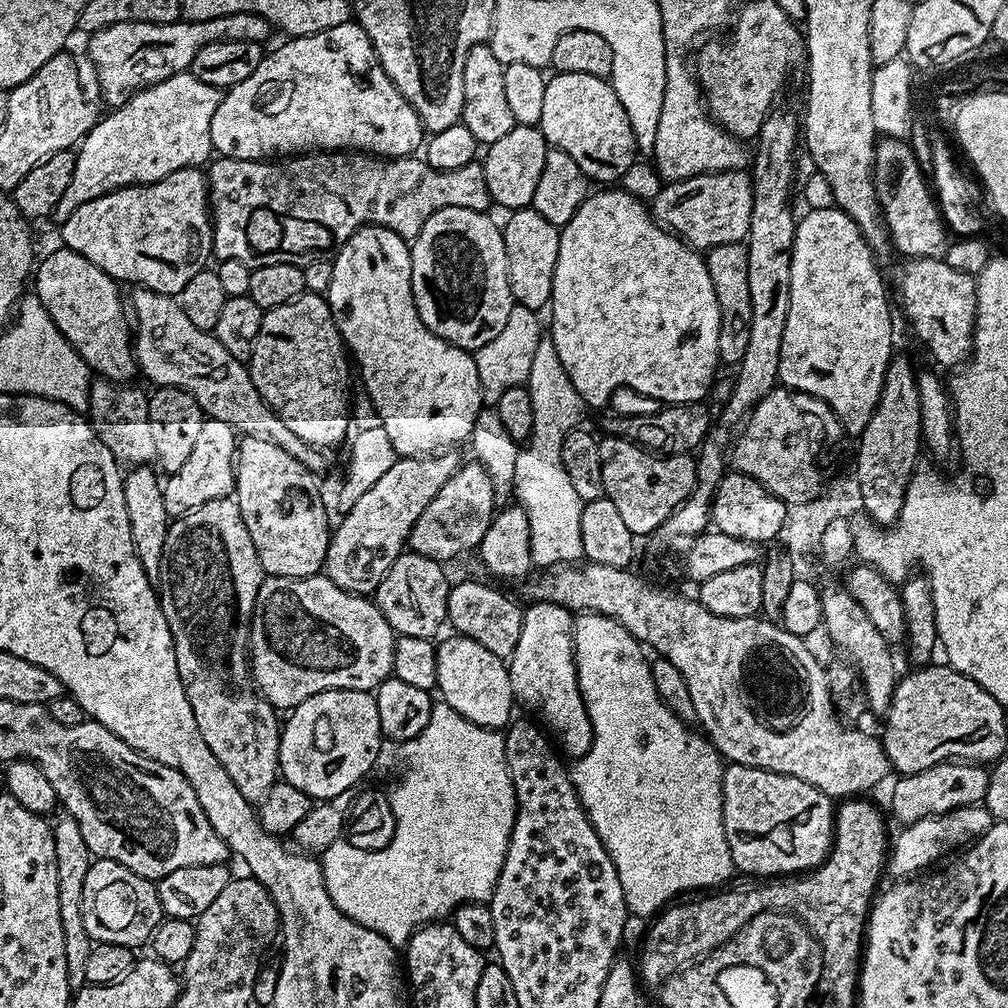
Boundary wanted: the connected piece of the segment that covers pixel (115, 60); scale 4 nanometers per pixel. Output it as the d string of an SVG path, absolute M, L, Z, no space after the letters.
M235 12L213 20L190 20L181 18L174 24L154 22L118 22L100 32L91 33L88 39L87 59L92 61L98 74L103 103L119 106L131 96L145 92L147 88L170 78L179 72L191 69L194 58L206 46L219 40L254 42L264 44L267 36L274 32L267 18L253 12Z

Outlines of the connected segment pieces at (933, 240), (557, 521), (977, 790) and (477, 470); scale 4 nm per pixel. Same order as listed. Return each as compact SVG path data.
M884 138L877 143L876 159L882 165L888 164L888 172L879 173L878 176L878 195L882 209L882 219L888 229L891 243L900 252L905 252L905 257L934 259L943 257L948 251L950 243L950 232L946 227L943 216L936 202L933 189L930 187L929 177L920 169L920 164L916 161L916 156L912 153L912 148L900 138Z
M541 339L539 352L535 355L535 366L528 375L526 387L532 396L534 426L530 443L524 446L529 448L521 447L516 453L514 496L521 500L517 501L526 509L532 535L539 543L540 540L544 544L568 544L571 540L573 543L580 539L582 501L578 494L574 494L570 478L566 478L566 470L560 461L560 447L565 434L581 423L582 401L574 390L551 339Z
M945 762L921 772L901 775L892 788L892 812L901 820L901 825L909 826L955 808L979 805L988 789L989 775L987 767L971 762Z
M483 463L464 464L457 467L456 472L438 490L436 497L422 510L418 522L412 527L408 536L407 547L413 552L422 554L431 560L449 562L455 556L468 552L471 548L480 548L484 543L484 535L490 530L492 518L497 511L498 493L492 485L492 475Z

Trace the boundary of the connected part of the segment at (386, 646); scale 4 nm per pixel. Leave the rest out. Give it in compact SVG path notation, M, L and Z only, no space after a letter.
M320 574L320 596L308 594L308 576L306 576L306 600L312 602L312 610L320 610L320 618L332 622L338 626L344 634L350 634L352 642L358 646L358 660L352 668L348 668L342 674L324 674L324 686L328 686L328 692L335 688L348 688L352 692L372 692L384 680L393 675L392 663L394 662L397 633L392 631L391 626L386 622L386 618L380 613L380 609L368 596L358 596L354 592L342 590L342 586L334 586L334 582L326 574Z

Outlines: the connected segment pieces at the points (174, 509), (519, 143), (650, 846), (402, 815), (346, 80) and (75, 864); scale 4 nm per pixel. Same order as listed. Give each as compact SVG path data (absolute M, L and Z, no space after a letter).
M212 420L202 426L193 453L178 473L163 481L164 501L169 517L185 516L190 510L223 496L232 496L238 467L238 432L232 425Z
M517 124L510 130L510 134L505 134L503 138L498 138L498 142L487 145L485 152L488 153L482 156L482 163L488 179L488 192L492 195L493 201L508 208L507 210L529 207L534 198L534 190L538 190L538 178L542 178L542 166L546 166L548 151L550 151L548 139L541 134L539 127L530 124Z
M595 614L581 615L575 621L574 641L581 698L584 699L585 709L588 711L589 720L592 723L593 742L589 752L575 761L574 767L571 769L572 780L576 784L576 793L580 795L580 801L584 804L584 809L588 811L588 817L602 842L602 846L608 851L614 866L618 870L618 878L622 882L622 890L629 913L633 917L648 916L647 918L652 918L669 903L667 900L671 896L676 896L679 892L688 892L691 888L708 888L711 884L720 884L728 875L733 875L732 855L728 853L728 843L724 837L724 768L722 767L722 757L699 731L696 731L697 733L691 732L688 729L689 725L665 706L663 698L658 694L658 690L652 681L650 660L649 657L644 657L645 649L640 641L635 640L617 620L611 620L609 616L597 616Z
M436 702L432 705L430 722L426 722L426 730L418 734L418 738L403 741L404 748L404 777L396 789L391 789L392 813L396 819L396 833L392 841L386 846L371 850L357 850L347 839L341 838L333 842L322 853L322 867L324 869L324 884L328 887L330 898L338 910L342 910L354 922L358 922L364 928L374 930L382 934L393 946L407 945L412 933L425 924L443 921L451 917L456 909L470 904L483 904L491 901L492 891L496 889L496 883L500 877L500 871L504 865L504 855L510 842L512 827L516 821L516 795L512 785L512 775L508 773L506 758L504 757L504 736L499 731L491 728L480 728L477 724L471 724L465 716L453 710L448 704Z
M355 22L339 24L333 28L327 28L321 32L315 32L309 36L293 36L285 39L285 44L281 48L276 48L265 55L264 60L254 70L246 82L238 82L238 86L227 89L220 99L220 106L215 111L215 116L211 122L212 147L220 156L229 156L235 160L262 160L265 158L292 158L297 154L311 154L317 150L359 150L365 154L375 154L381 158L395 158L397 156L411 156L417 150L416 147L423 145L426 140L426 129L418 118L414 106L406 102L406 98L390 82L386 70L382 70L379 58L376 57L374 46L362 30L362 26Z
M60 814L56 818L57 820L52 824L52 837L58 858L58 914L62 914L68 987L79 990L86 984L86 958L94 943L86 934L86 922L82 922L82 882L86 882L86 870L90 870L94 857L86 846L86 838L82 834L76 817Z

